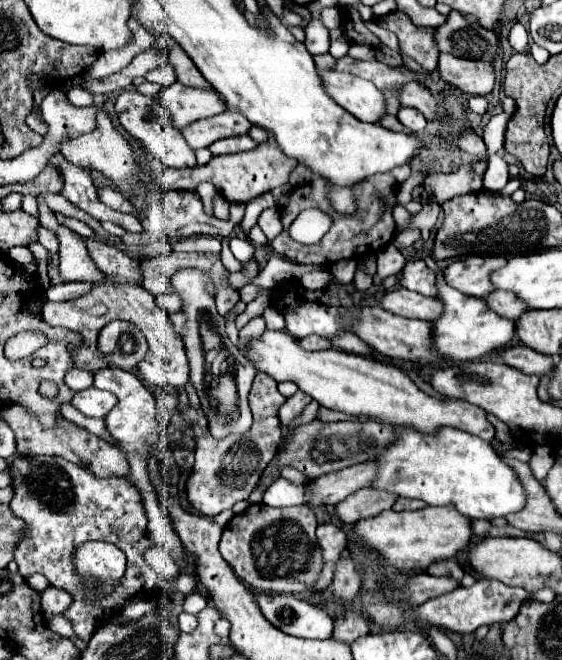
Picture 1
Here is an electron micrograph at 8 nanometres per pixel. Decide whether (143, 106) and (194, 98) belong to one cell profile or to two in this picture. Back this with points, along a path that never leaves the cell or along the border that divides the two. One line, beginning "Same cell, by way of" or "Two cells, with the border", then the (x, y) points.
Two cells, with the border (159, 96), (159, 105), (163, 106), (166, 109), (166, 114), (168, 114), (168, 118), (170, 119), (170, 122), (173, 124), (173, 127), (180, 128)

